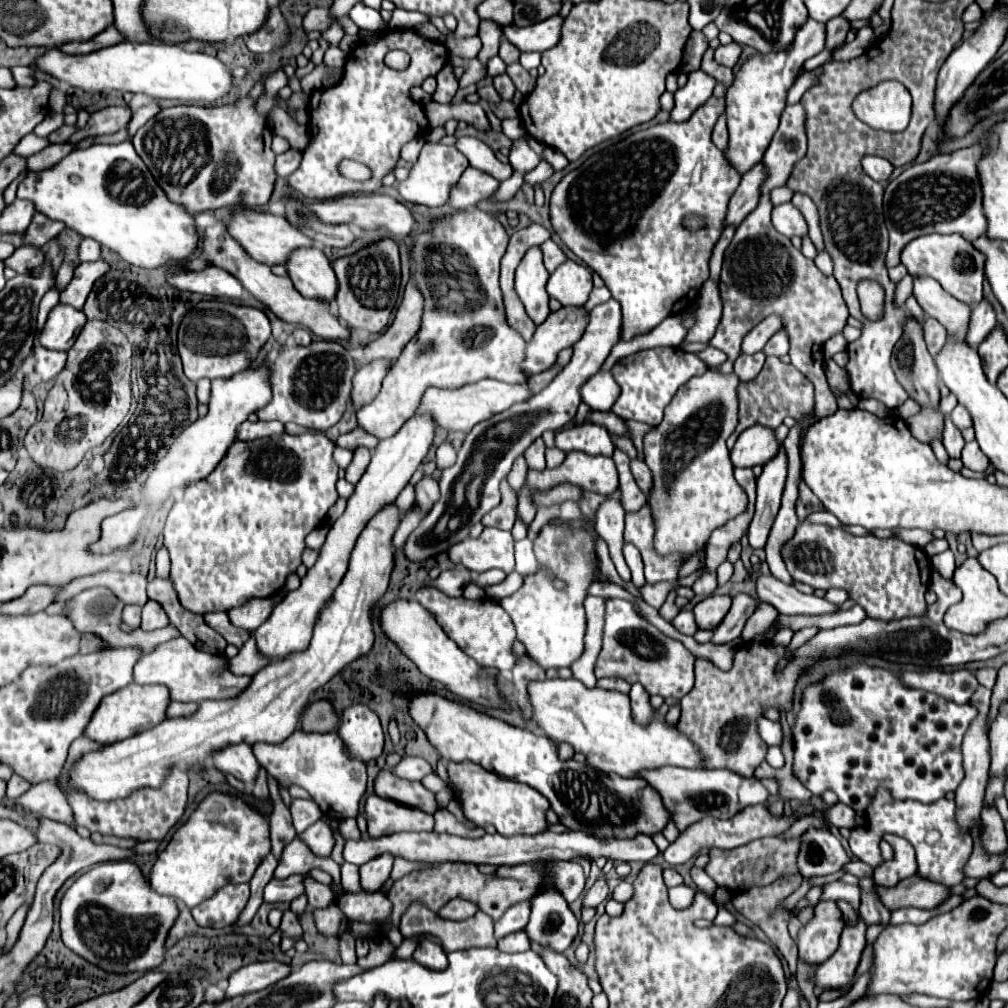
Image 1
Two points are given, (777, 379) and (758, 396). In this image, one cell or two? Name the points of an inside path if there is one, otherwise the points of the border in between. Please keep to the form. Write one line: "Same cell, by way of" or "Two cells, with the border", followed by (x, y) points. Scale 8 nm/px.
Same cell, by way of (766, 390)

